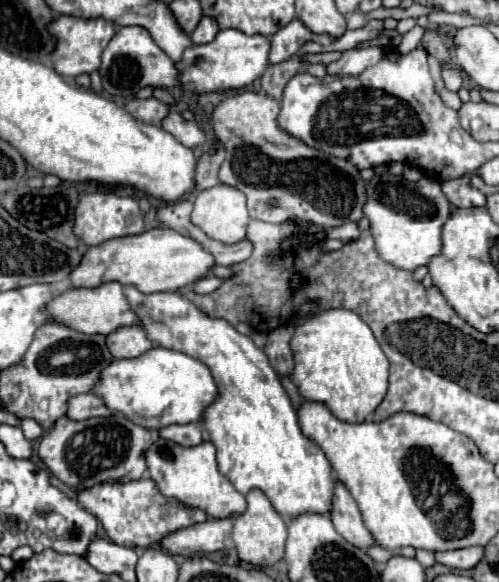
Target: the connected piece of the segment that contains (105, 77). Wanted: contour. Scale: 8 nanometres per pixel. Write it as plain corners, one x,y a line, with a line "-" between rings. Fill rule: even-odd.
140,25
120,27
116,35
110,39
102,53
102,63
98,69
102,79
102,87
110,97
116,99
132,99
144,87
176,87
178,71
174,61
152,41
150,33

